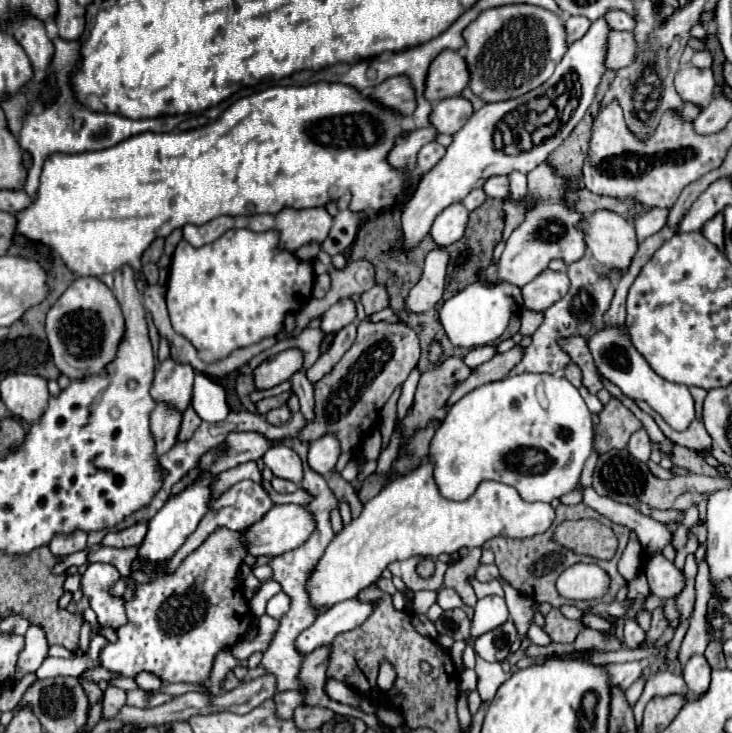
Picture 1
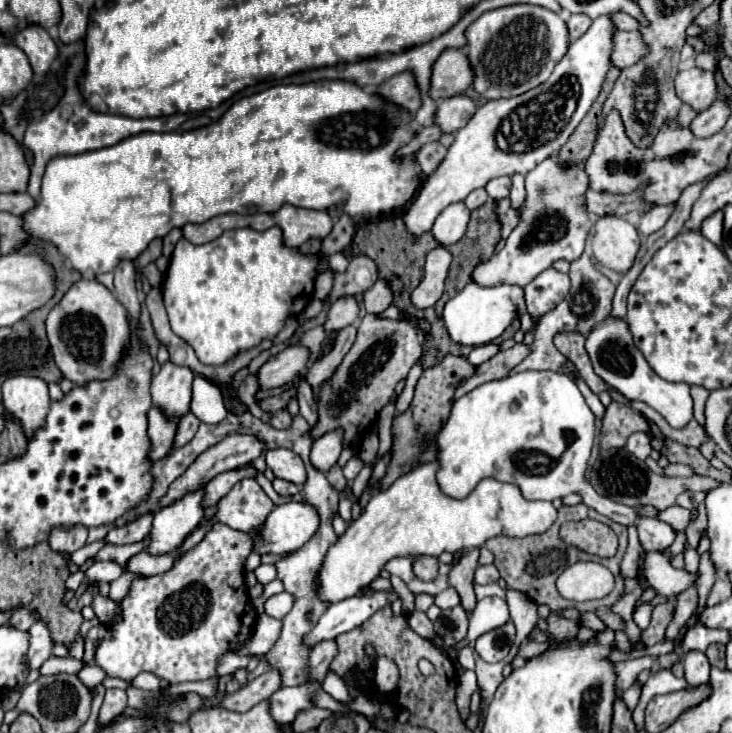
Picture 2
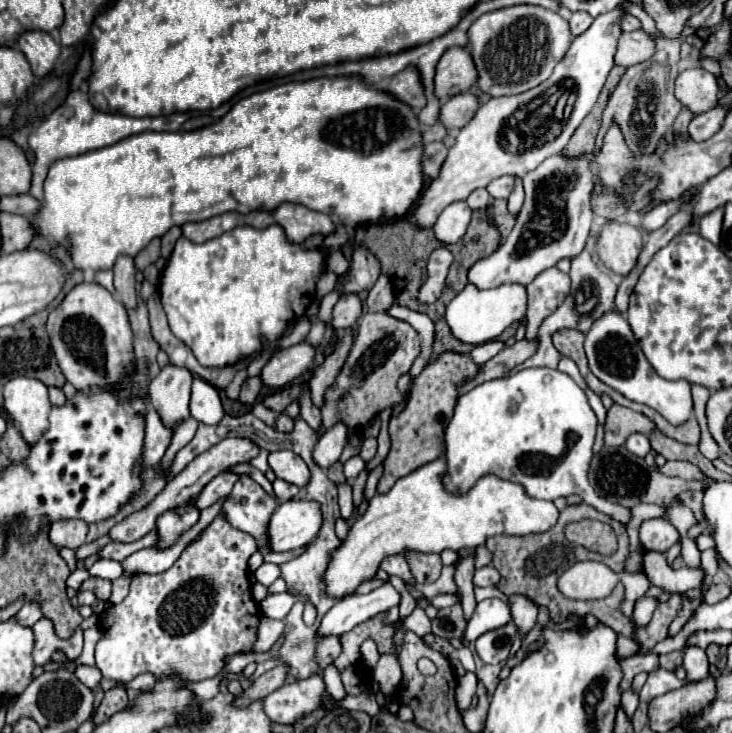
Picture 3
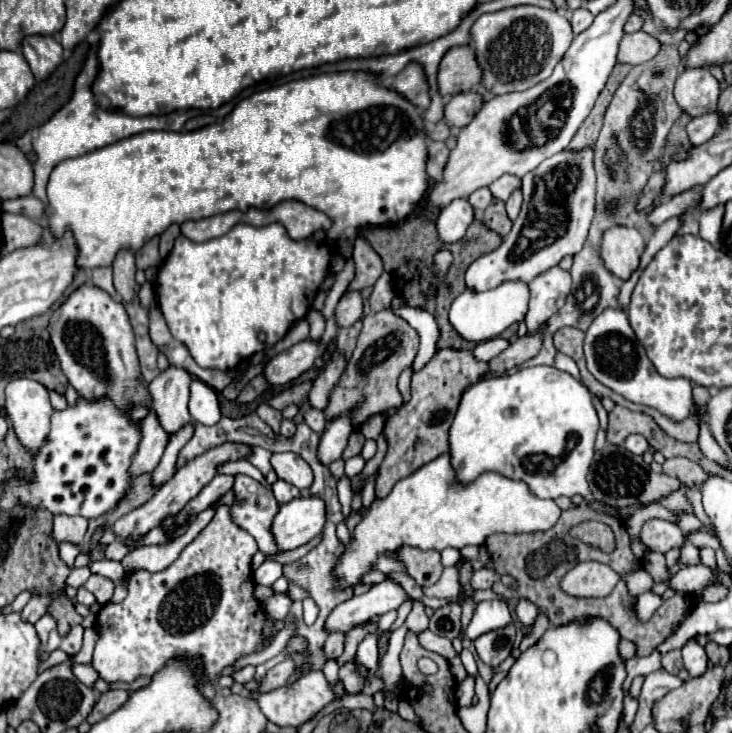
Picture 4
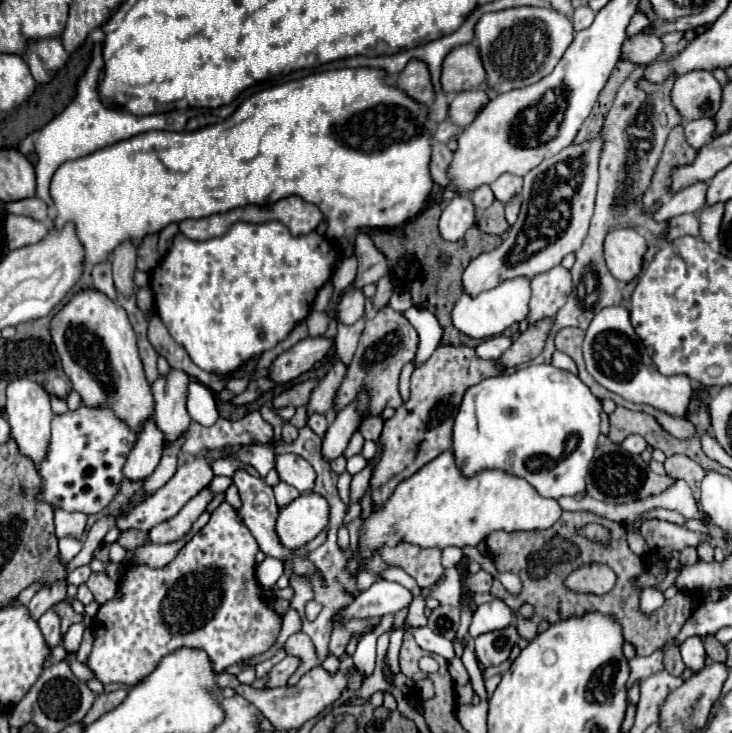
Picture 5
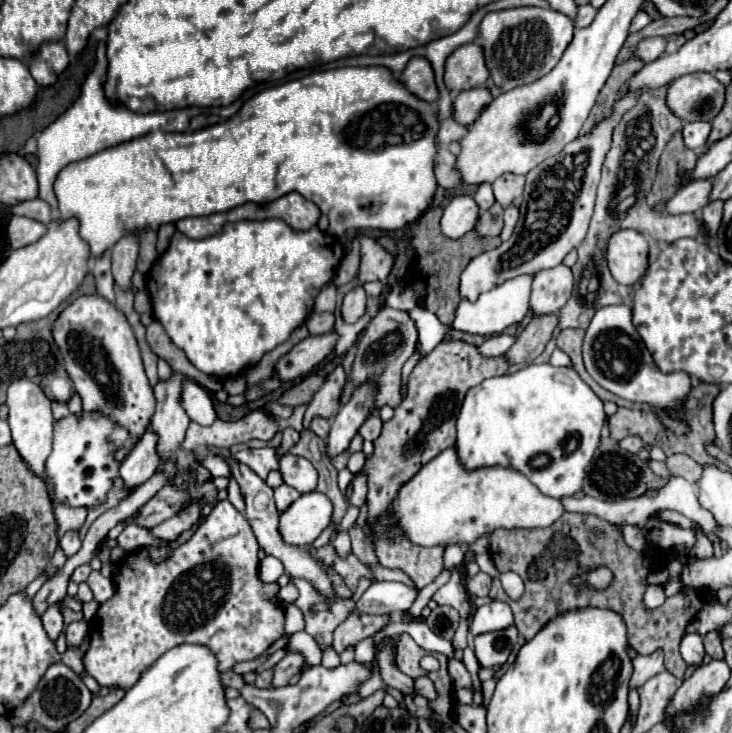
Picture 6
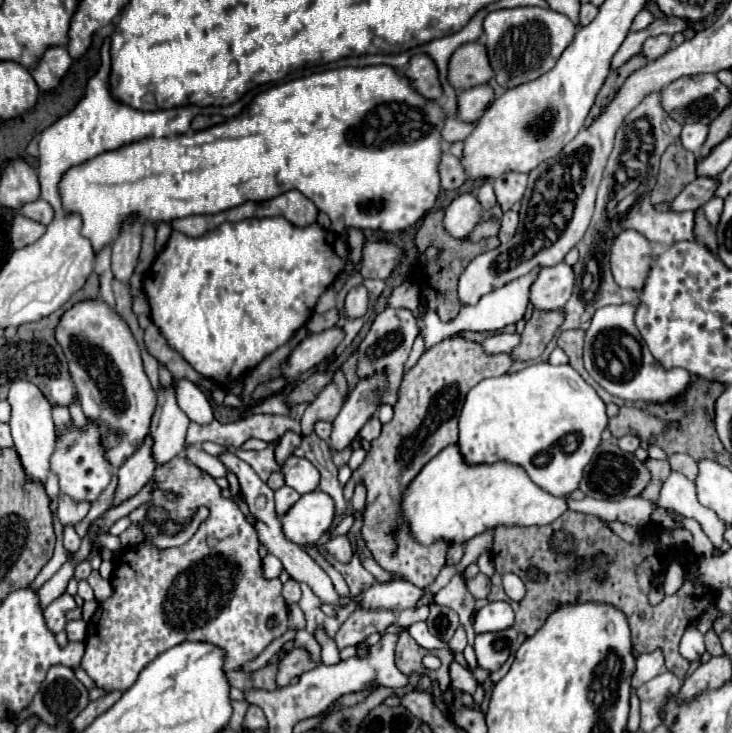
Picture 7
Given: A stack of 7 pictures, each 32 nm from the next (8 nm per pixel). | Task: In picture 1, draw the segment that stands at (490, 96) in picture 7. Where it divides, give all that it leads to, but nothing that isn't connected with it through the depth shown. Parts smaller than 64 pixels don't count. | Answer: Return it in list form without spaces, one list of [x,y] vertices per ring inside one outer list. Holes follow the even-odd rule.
[[[460,96],[440,100],[430,112],[430,124],[442,134],[456,134],[472,116],[472,104]]]

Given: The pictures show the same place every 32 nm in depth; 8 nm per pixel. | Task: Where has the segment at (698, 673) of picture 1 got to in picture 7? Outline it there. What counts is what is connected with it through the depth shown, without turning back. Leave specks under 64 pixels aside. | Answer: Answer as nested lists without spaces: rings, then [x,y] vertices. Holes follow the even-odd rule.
[[[688,628],[684,632],[682,642],[680,642],[680,654],[688,662],[696,662],[696,660],[702,658],[702,654],[704,654],[704,636],[696,628]]]

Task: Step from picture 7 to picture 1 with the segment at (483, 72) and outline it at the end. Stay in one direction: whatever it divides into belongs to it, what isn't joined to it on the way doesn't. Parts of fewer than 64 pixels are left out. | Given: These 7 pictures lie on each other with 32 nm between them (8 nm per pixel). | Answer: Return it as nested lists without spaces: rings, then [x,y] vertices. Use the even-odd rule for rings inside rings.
[[[442,50],[430,64],[426,74],[424,98],[436,104],[444,98],[458,96],[468,84],[468,68],[464,58],[454,50]]]

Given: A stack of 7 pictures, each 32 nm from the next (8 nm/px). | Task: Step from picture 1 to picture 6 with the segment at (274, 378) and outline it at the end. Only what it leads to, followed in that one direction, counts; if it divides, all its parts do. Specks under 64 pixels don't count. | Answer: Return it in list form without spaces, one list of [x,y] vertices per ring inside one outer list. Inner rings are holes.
[[[336,332],[320,334],[320,336],[308,336],[302,342],[298,342],[288,354],[284,354],[276,362],[276,376],[282,382],[290,382],[300,378],[302,374],[308,374],[318,362],[322,362],[334,348],[338,336]]]

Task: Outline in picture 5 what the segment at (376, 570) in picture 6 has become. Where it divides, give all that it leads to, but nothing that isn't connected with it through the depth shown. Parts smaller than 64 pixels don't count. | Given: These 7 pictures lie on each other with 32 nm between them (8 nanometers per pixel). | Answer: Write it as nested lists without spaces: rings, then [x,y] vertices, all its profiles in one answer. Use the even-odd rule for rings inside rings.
[[[392,567],[384,572],[379,573],[382,579],[398,582],[407,588],[414,597],[417,597],[421,593],[421,588],[417,586],[417,583],[411,576],[409,576],[403,569]]]

